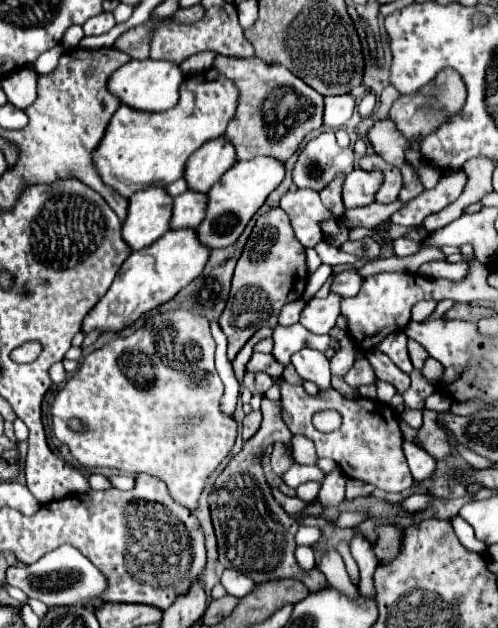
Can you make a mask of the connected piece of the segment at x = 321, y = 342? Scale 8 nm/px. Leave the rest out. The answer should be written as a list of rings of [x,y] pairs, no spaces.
[[[296,323],[292,327],[278,325],[274,329],[272,339],[274,339],[274,351],[272,351],[272,355],[284,367],[290,365],[290,357],[298,349],[310,347],[310,349],[318,349],[318,351],[326,353],[328,349],[338,351],[338,347],[340,347],[340,343],[338,341],[332,341],[330,335],[314,335],[314,333],[306,331],[300,323]]]

